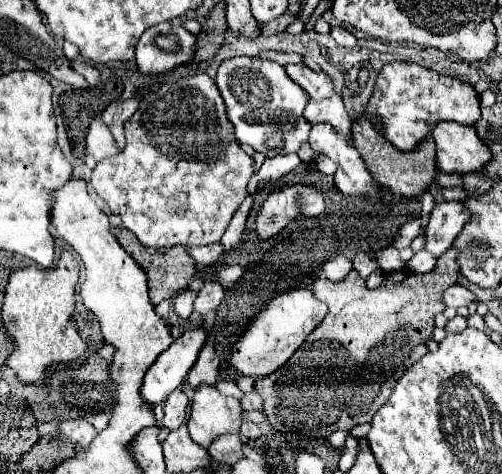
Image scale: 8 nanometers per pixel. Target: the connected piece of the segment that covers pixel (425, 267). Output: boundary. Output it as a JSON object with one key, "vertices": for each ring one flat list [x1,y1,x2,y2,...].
{"vertices":[[421,250,421,252,415,252,415,256,405,264,405,270,409,270,409,272,417,272,417,274,423,274,423,272,429,272,429,270,433,270,435,268,435,258,429,254,429,252,425,252,425,250]]}

